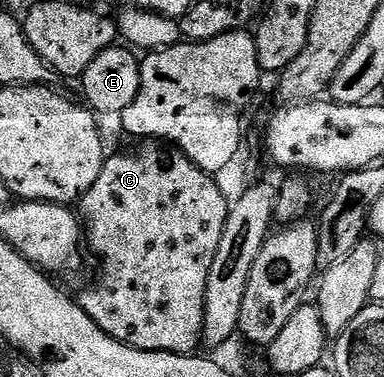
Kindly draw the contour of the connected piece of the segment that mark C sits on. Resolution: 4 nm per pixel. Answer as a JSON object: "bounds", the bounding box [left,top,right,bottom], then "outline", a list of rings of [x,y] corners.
{"bounds":[79,143,231,355],"outline":[[[161,143],[138,145],[134,153],[106,156],[99,179],[79,202],[87,245],[89,241],[90,247],[105,257],[97,282],[82,291],[79,303],[89,318],[119,343],[148,353],[193,355],[202,344],[207,275],[211,275],[211,263],[215,263],[215,251],[223,239],[231,201],[210,174],[176,148]]]}

